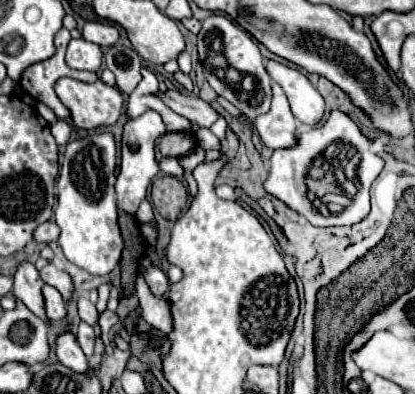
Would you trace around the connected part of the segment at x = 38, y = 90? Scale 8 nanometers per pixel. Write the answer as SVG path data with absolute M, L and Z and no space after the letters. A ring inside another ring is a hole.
M63 27L57 35L55 35L55 47L57 53L41 63L35 63L31 67L25 69L20 79L20 85L23 91L33 97L36 101L45 103L49 109L53 109L53 113L57 115L57 119L69 119L69 111L63 107L63 103L57 99L53 85L57 79L61 77L73 77L79 81L95 81L97 73L87 73L87 71L77 71L71 69L65 63L65 47L69 43L71 35L69 31Z

